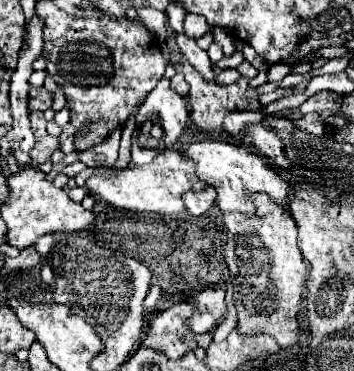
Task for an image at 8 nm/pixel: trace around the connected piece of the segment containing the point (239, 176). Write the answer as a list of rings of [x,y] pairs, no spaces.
[[[204,139],[203,142],[195,142],[185,152],[195,164],[197,164],[197,182],[193,190],[201,190],[203,186],[213,186],[217,191],[218,207],[223,212],[243,212],[247,216],[255,214],[255,204],[251,200],[251,194],[265,192],[273,202],[287,208],[291,184],[283,180],[277,172],[277,168],[271,168],[265,164],[265,160],[253,152],[249,152],[243,146],[233,146],[219,140]]]

